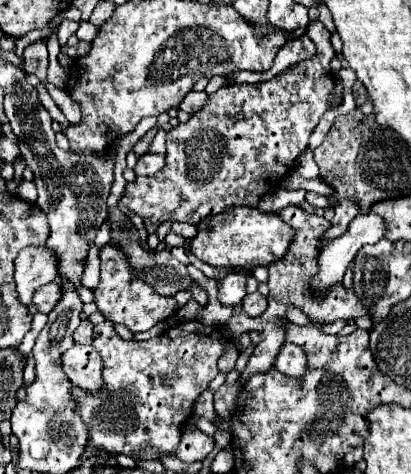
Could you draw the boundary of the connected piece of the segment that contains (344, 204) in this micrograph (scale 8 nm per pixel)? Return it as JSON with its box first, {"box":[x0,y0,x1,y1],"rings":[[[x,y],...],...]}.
{"box":[322,200,360,246],"rings":[[[340,200],[336,206],[334,206],[334,218],[332,218],[332,228],[328,228],[322,236],[322,246],[330,240],[334,240],[336,236],[342,236],[350,222],[360,214],[360,206],[354,202],[354,200]]]}

